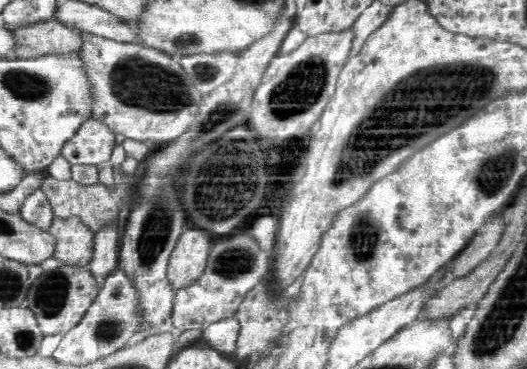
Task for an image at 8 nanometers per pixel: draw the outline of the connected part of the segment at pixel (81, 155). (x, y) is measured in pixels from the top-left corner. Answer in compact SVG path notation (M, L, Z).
M94 118L88 119L82 123L82 127L78 129L78 133L74 135L72 141L69 141L62 151L62 155L73 165L78 166L98 166L106 164L113 164L112 155L114 147L116 147L116 134L112 133L106 125Z

